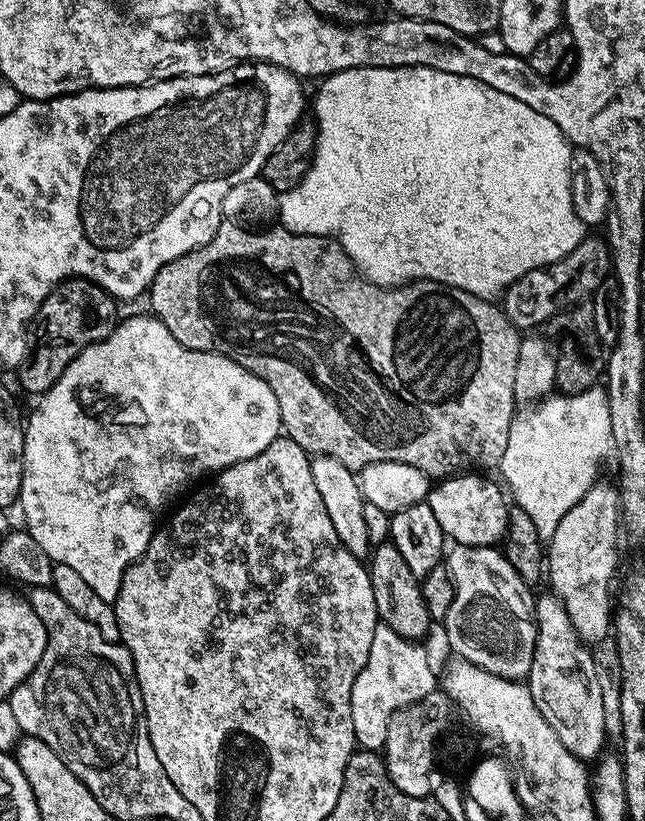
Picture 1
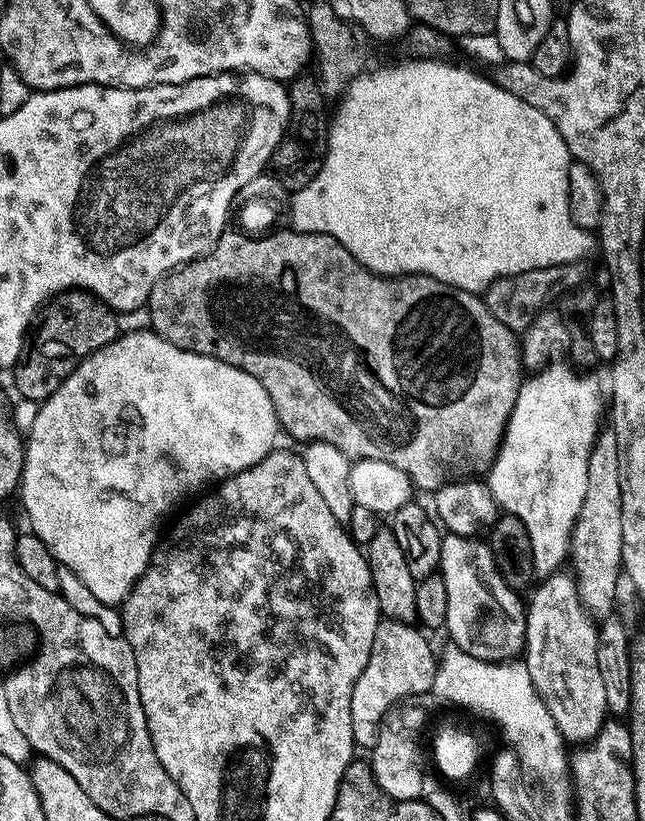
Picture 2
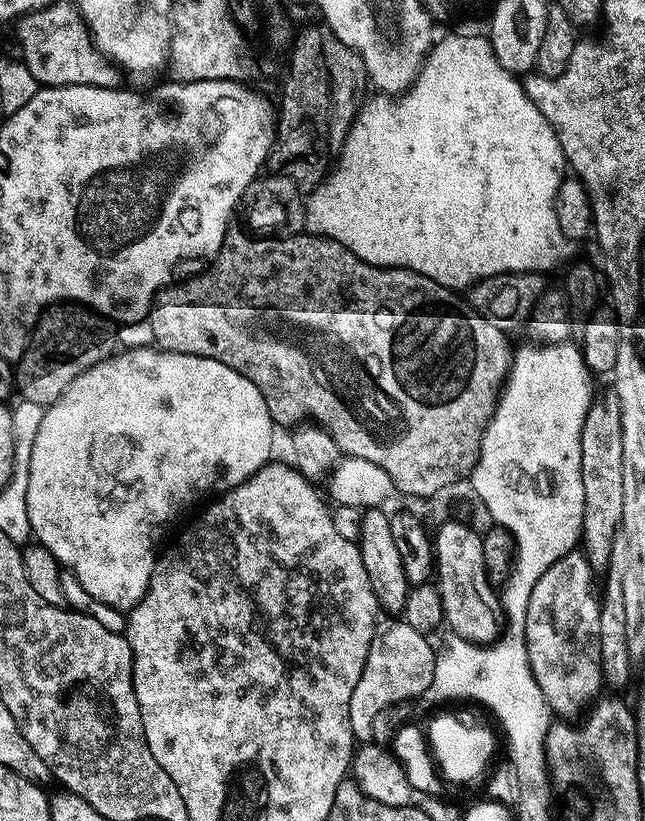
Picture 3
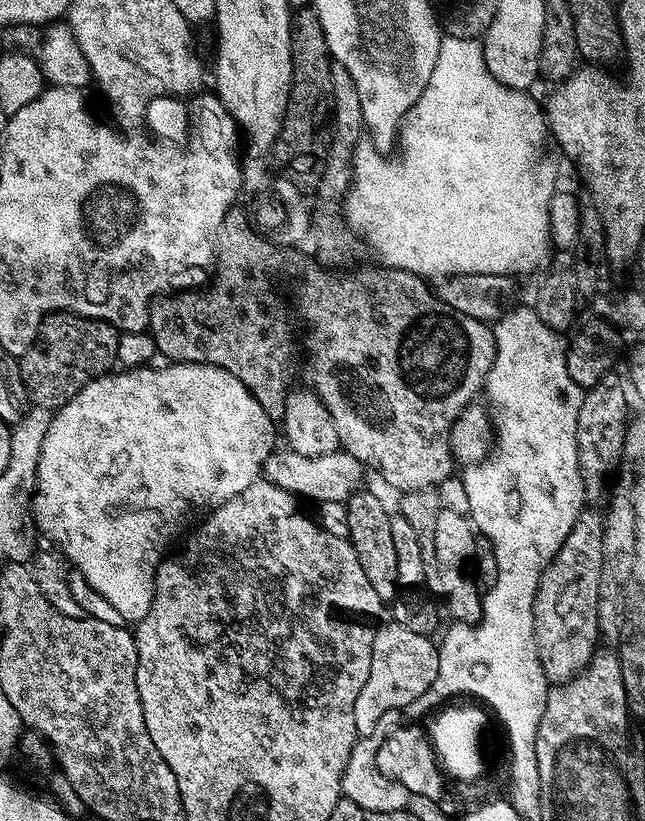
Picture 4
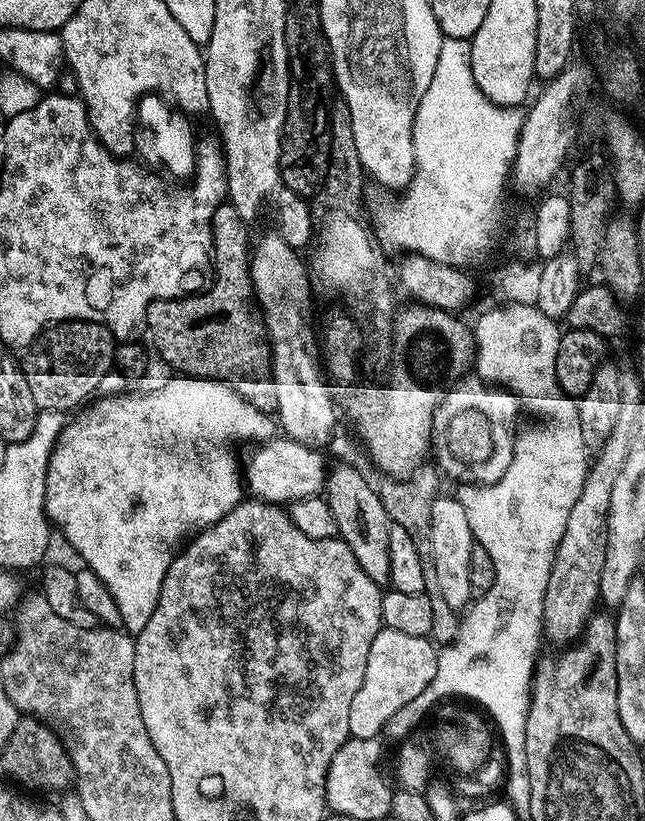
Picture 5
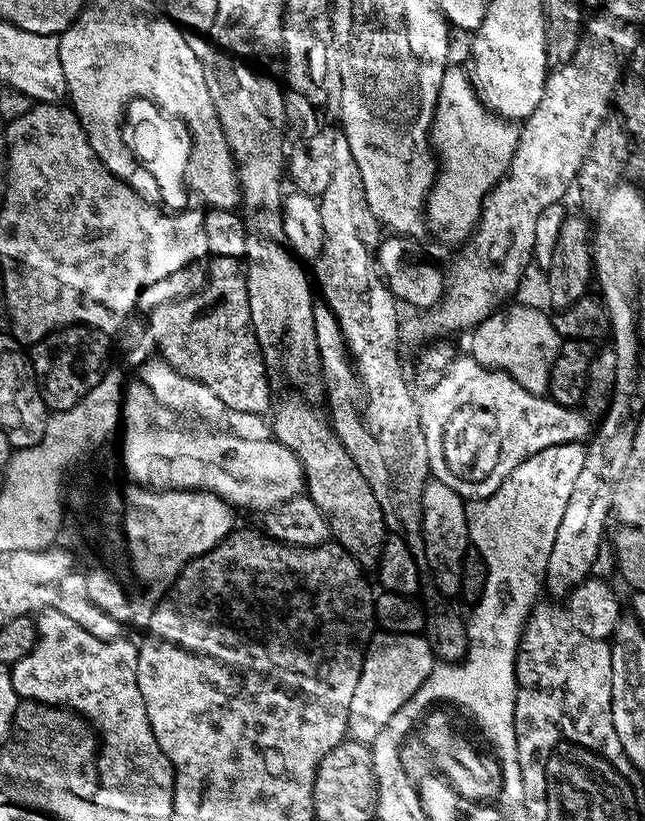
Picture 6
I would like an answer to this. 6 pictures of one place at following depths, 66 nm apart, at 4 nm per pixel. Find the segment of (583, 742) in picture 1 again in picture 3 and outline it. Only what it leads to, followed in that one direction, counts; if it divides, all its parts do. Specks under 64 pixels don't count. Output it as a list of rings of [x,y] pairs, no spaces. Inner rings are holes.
[[[573,550],[568,552],[562,558],[558,558],[558,562],[554,562],[554,566],[550,566],[550,570],[543,572],[538,578],[538,582],[534,582],[534,590],[530,594],[530,602],[526,606],[524,641],[528,651],[528,661],[532,667],[534,678],[546,698],[549,709],[560,718],[571,717],[568,715],[583,700],[589,699],[588,701],[591,701],[601,691],[599,688],[602,688],[599,654],[601,601],[598,596],[595,596],[596,580],[592,575],[594,575],[592,563],[583,551]]]

